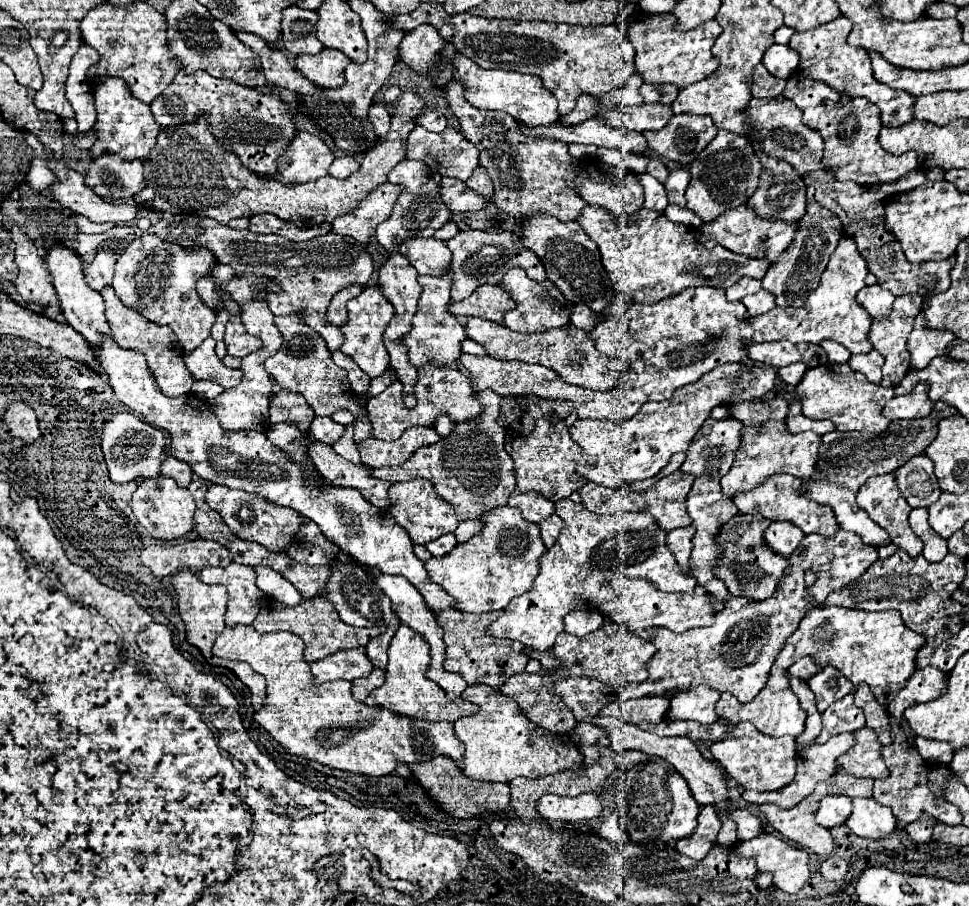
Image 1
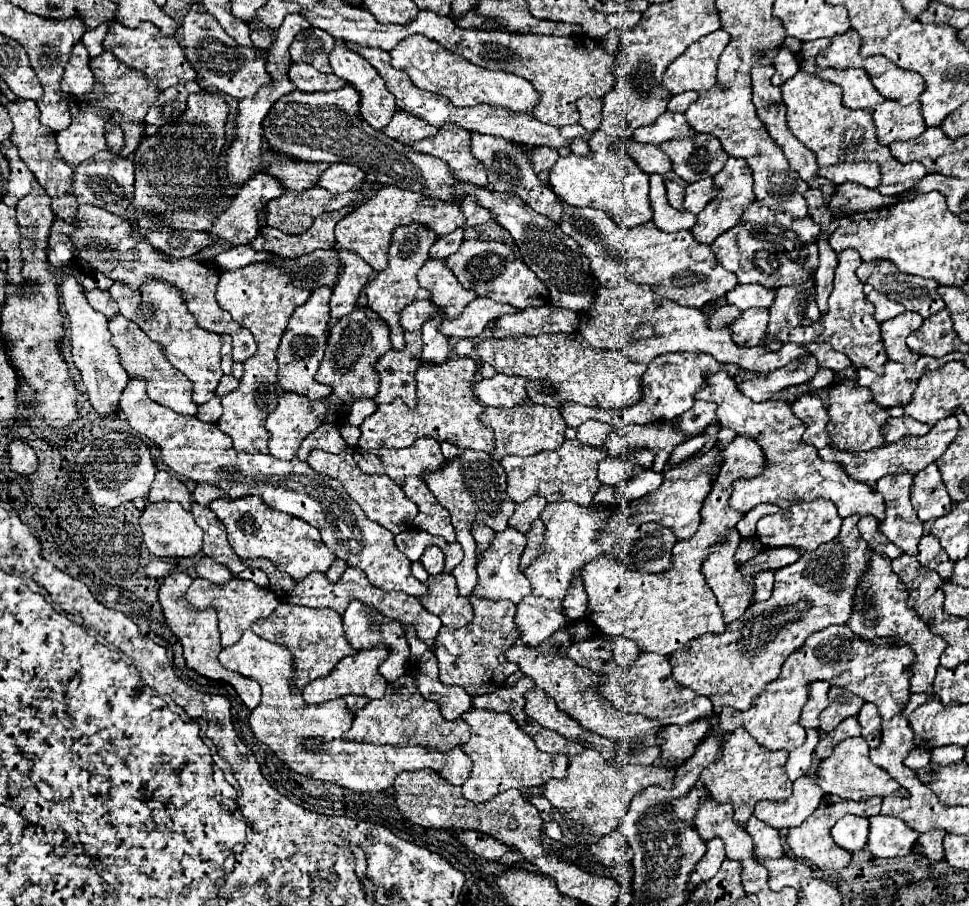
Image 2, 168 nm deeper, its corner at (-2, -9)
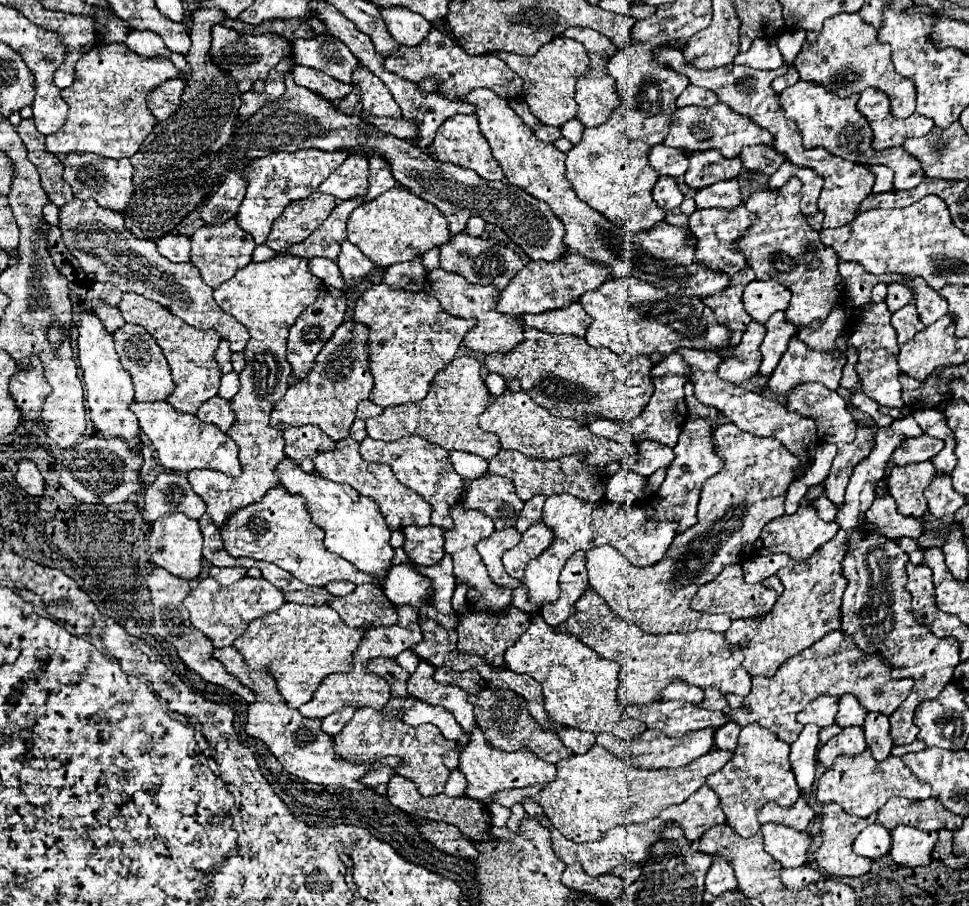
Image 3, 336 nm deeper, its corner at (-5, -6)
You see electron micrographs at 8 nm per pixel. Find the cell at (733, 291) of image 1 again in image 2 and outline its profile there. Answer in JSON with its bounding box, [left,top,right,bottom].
[727,284,775,312]

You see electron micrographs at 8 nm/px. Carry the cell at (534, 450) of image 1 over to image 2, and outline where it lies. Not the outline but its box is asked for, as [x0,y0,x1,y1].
[501,440,607,506]

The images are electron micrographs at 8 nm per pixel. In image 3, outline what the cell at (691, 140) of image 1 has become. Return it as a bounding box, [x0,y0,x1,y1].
[686,151,742,189]

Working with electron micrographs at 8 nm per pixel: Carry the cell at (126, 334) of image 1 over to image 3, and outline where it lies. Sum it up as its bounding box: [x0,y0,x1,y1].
[114,323,176,401]

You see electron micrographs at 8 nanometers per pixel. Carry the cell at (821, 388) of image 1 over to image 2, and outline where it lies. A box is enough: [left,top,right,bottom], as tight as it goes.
[827,384,889,452]

